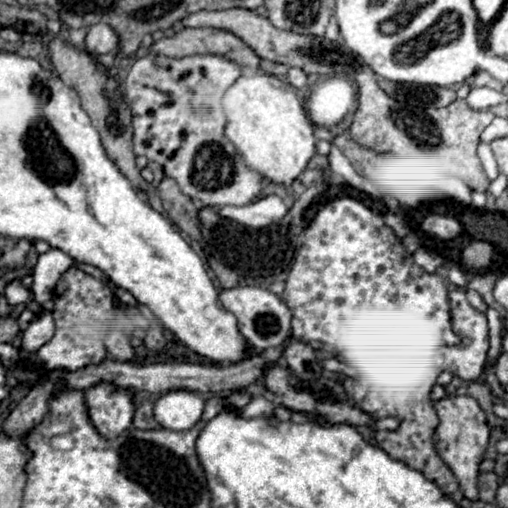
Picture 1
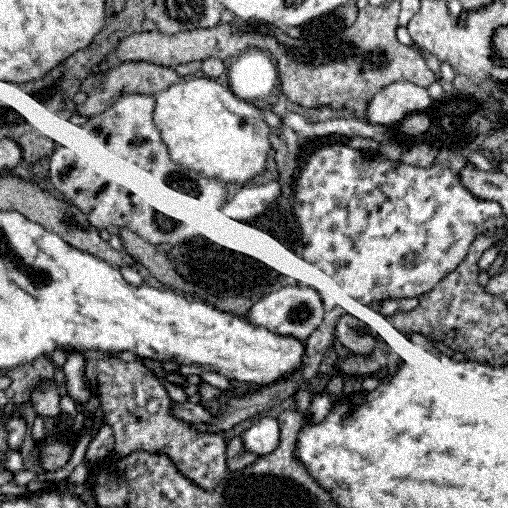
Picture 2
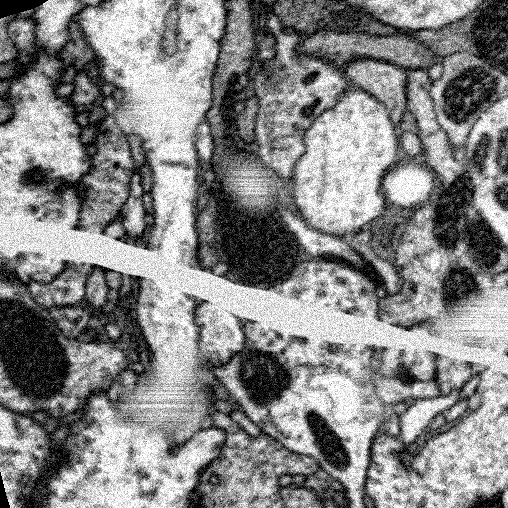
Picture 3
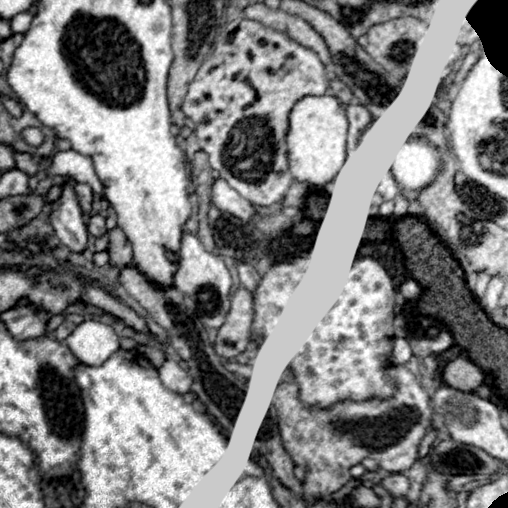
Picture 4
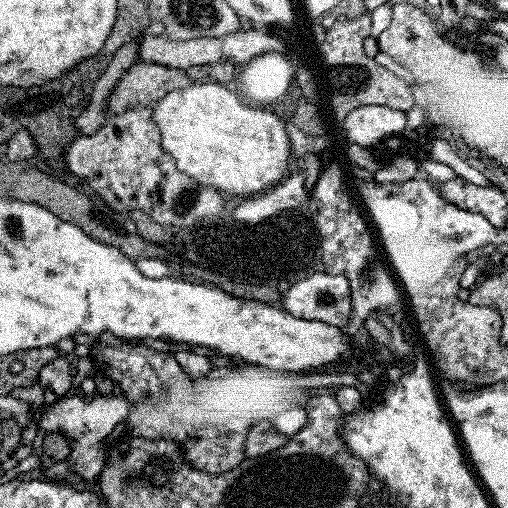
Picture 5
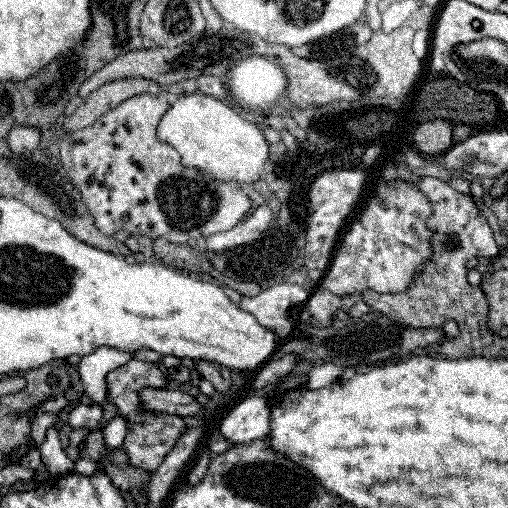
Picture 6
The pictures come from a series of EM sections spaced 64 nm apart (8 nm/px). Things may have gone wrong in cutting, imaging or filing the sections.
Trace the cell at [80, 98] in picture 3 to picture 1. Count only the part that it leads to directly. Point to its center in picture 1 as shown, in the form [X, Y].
[16, 294]

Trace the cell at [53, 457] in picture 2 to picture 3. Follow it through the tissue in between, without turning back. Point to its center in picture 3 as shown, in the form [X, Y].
[0, 111]

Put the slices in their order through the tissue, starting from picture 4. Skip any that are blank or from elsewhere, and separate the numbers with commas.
4, 6, 1, 2, 5, 3

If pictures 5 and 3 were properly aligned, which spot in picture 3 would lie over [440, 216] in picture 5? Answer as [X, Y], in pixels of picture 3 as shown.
[353, 437]

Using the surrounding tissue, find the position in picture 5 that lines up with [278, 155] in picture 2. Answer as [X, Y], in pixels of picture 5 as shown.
[292, 158]

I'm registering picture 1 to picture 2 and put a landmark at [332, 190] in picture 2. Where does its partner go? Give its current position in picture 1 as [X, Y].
[342, 243]

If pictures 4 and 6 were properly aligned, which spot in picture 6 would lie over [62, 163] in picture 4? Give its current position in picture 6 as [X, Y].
[94, 372]

